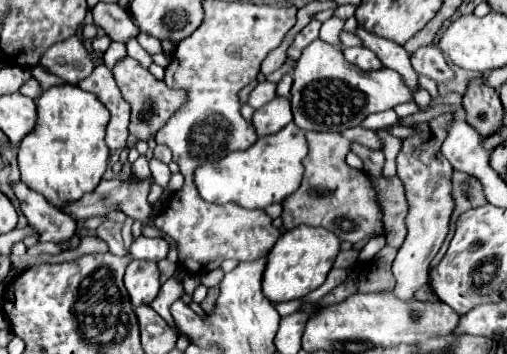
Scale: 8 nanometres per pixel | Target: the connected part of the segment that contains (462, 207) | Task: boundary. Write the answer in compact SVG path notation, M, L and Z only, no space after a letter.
M456 172L456 174L454 174L454 180L452 180L452 197L454 198L455 208L450 217L449 232L441 249L432 260L430 269L437 266L446 253L450 240L455 233L456 222L460 214L466 212L466 210L470 210L470 208L482 206L482 204L486 202L486 198L484 198L484 194L482 194L480 182L478 182L474 176L464 174L464 172Z

